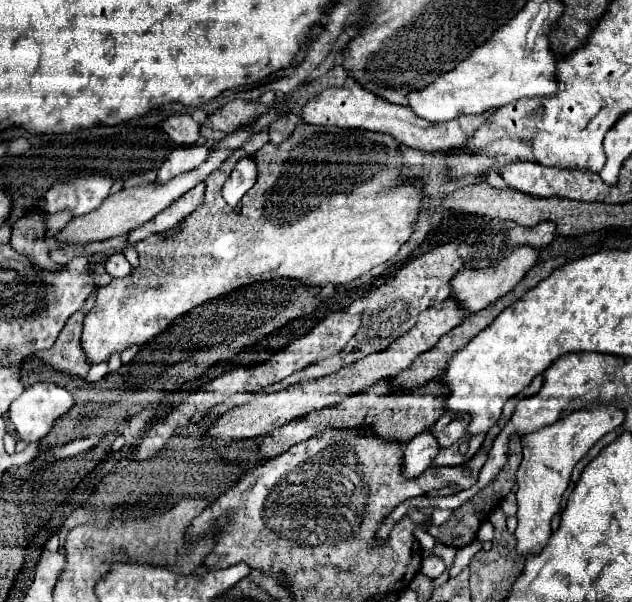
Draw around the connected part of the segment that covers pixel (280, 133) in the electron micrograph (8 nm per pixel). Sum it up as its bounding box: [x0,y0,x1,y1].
[268,114,300,146]

